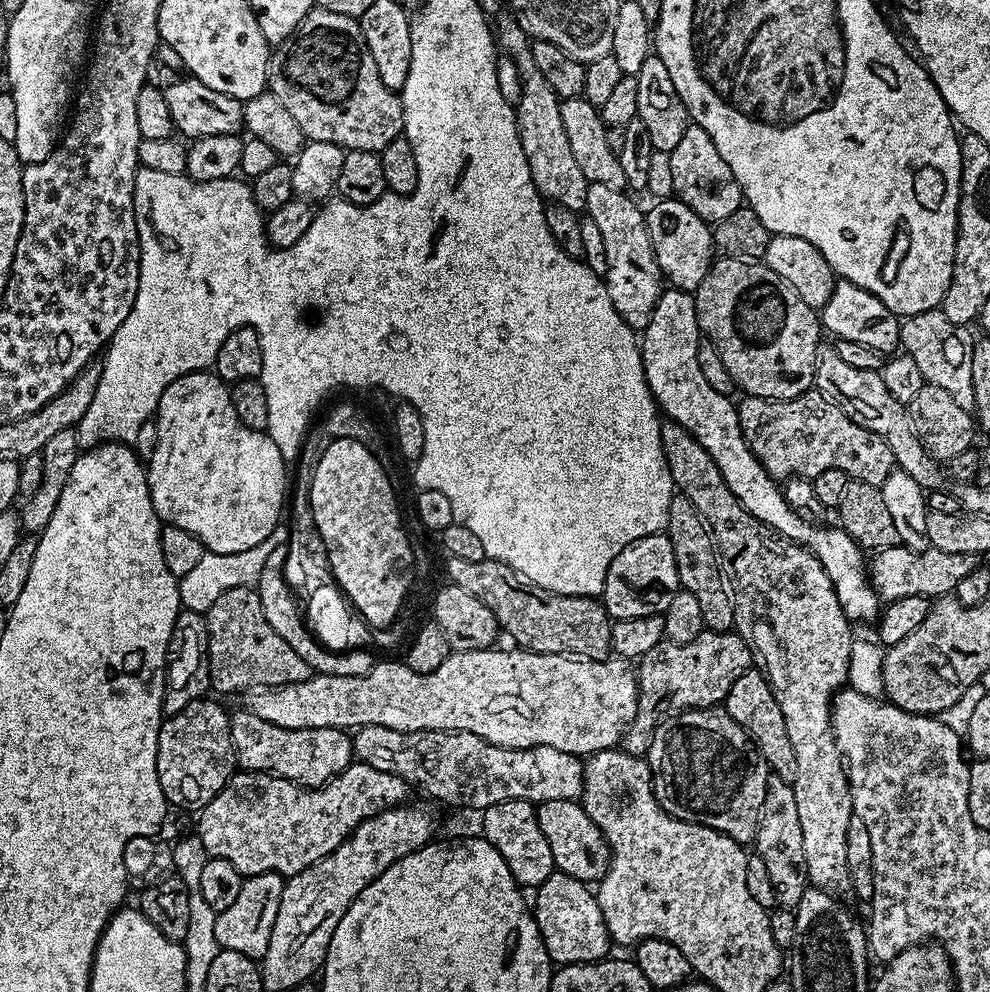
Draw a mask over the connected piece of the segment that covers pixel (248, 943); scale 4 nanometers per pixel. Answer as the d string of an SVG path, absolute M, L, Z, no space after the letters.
M263 872L245 879L238 898L228 907L216 913L214 933L223 950L246 954L257 962L263 961L266 946L270 946L270 930L274 930L274 918L278 918L278 906L282 902L285 877L277 872Z

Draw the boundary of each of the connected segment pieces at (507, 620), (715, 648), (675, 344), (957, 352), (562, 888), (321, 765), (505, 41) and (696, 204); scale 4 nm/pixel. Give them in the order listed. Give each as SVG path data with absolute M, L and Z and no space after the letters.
M448 556L448 577L451 583L462 586L466 594L474 594L478 602L486 602L494 610L494 618L505 633L509 632L517 640L521 649L530 652L559 652L585 660L607 660L610 646L612 620L603 603L591 596L555 596L550 590L532 584L522 574L497 560L484 559L482 562L465 562L463 558Z
M705 630L689 644L672 644L668 640L661 640L658 646L654 646L654 650L647 652L638 661L636 674L636 680L640 683L638 710L634 722L624 731L623 752L631 756L647 757L652 735L661 720L669 713L675 714L689 708L710 708L719 705L726 698L730 686L734 686L734 682L738 682L738 678L742 678L742 674L746 674L753 664L746 642L735 630L726 632Z
M665 287L639 341L640 356L644 359L644 377L657 409L667 419L685 428L706 450L706 454L710 454L726 486L730 486L734 498L738 498L750 515L761 520L767 528L773 528L777 536L807 548L819 558L848 621L875 621L882 611L882 601L872 588L865 553L844 533L843 528L819 528L819 523L802 519L788 505L781 485L754 458L750 446L744 441L737 405L731 404L733 401L729 397L718 394L718 390L702 378L702 370L698 370L701 339L695 295L682 288Z
M939 310L919 312L907 317L900 326L900 348L914 358L918 370L922 370L925 384L942 386L962 410L974 409L974 380L970 378L970 354L974 343L971 327L955 324Z
M554 871L535 889L534 896L536 925L553 965L594 964L609 955L608 927L602 918L595 891L585 881Z
M251 710L231 713L230 738L234 760L249 772L266 772L293 780L302 788L321 788L342 774L354 762L352 736L343 728L303 728L290 730L258 718Z
M511 14L500 16L494 20L494 39L499 51L509 56L518 66L518 74L522 80L522 98L514 106L518 138L522 142L522 154L526 154L526 162L530 166L530 178L545 201L561 204L576 213L586 209L586 190L588 179L578 166L574 153L570 150L570 141L566 138L566 130L562 127L562 110L560 97L550 90L550 82L542 78L542 70L534 63L534 54L530 38L522 30L522 26Z
M689 123L686 134L674 150L668 153L670 158L670 175L674 177L672 187L675 199L682 201L694 214L701 216L703 220L715 222L722 218L730 218L734 210L742 206L742 193L730 166L718 154L718 146L710 142L710 134L702 130L698 125Z

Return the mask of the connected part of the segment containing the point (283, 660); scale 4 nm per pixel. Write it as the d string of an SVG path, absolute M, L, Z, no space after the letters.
M243 587L226 590L215 599L206 613L208 622L208 665L212 688L220 692L244 692L257 688L277 688L283 684L297 684L309 680L314 675L310 665L290 646L286 646L283 638L278 638L277 632L266 622L266 614L262 614L262 602L258 598L255 587Z

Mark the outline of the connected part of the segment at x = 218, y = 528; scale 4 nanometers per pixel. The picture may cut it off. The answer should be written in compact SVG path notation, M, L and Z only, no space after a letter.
M201 370L186 374L174 382L170 382L170 386L166 386L166 390L156 407L154 421L157 426L157 445L154 448L152 460L147 461L146 471L152 505L156 513L160 515L161 521L164 524L182 526L182 530L190 530L190 534L194 534L194 538L203 542L207 551L217 552L218 555L236 555L239 551L248 550L269 538L270 532L282 523L282 516L280 515L283 512L285 515L286 512L284 491L287 493L290 488L290 472L284 469L287 468L286 461L282 458L278 446L274 446L274 442L269 438L267 431L259 432L258 430L250 430L250 426L242 426L242 418L238 418L237 412L234 411L234 402L229 385L212 370Z

